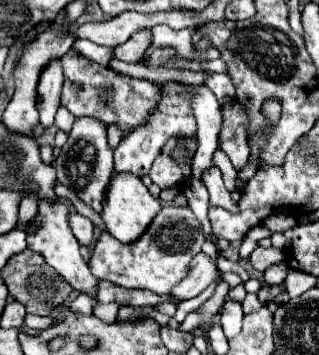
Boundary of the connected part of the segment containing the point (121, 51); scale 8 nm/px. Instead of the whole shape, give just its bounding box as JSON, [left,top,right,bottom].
[115,28,151,62]

